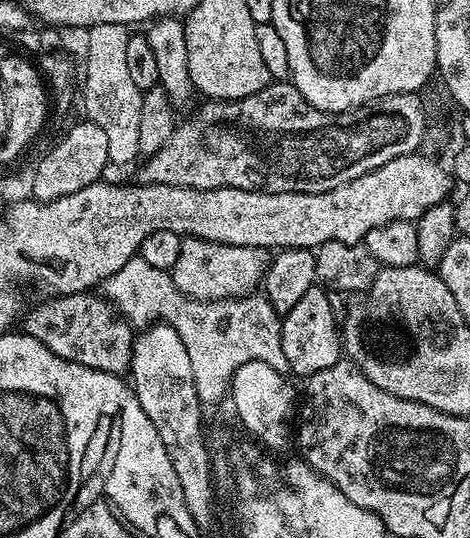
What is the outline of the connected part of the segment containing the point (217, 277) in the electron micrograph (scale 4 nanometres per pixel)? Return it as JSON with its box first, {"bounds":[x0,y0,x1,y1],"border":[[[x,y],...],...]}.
{"bounds":[169,238,269,302],"border":[[[183,238],[181,256],[177,256],[177,264],[169,271],[173,284],[185,296],[196,302],[221,302],[225,298],[242,298],[254,291],[262,283],[269,267],[268,251],[258,250],[256,246],[234,246],[221,242],[210,242],[204,238]]]}

